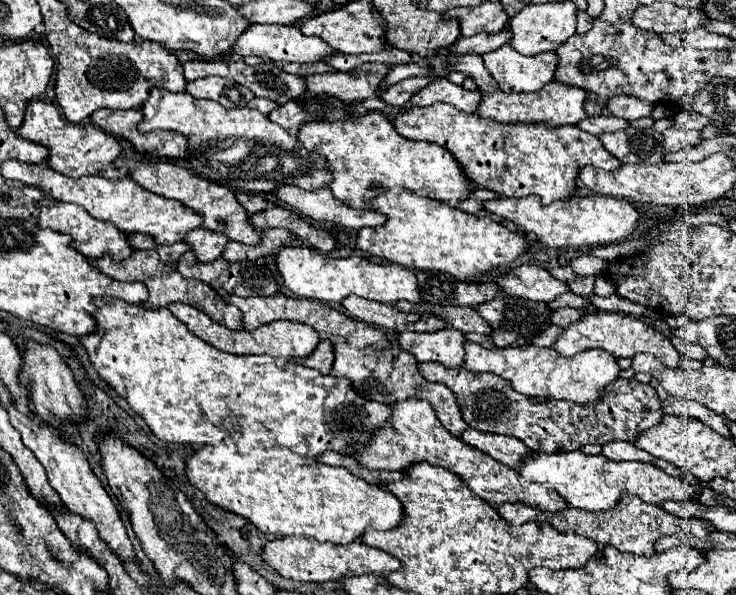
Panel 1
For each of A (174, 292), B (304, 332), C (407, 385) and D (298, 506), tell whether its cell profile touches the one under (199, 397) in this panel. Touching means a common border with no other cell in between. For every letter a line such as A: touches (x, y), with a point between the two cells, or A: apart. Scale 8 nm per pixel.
A: touches (152, 309)
B: touches (221, 349)
C: touches (356, 390)
D: touches (263, 427)

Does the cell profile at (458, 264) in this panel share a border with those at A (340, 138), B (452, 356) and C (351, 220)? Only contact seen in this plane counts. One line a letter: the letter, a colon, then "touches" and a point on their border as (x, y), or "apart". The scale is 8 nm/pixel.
A: touches (411, 191)
B: apart
C: touches (376, 225)

